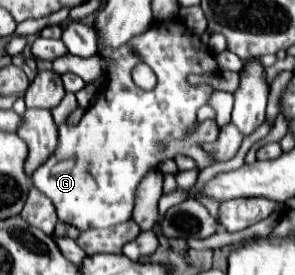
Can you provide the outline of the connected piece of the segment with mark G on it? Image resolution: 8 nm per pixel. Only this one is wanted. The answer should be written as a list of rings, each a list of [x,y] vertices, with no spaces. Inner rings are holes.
[[[170,18],[162,22],[154,22],[144,34],[132,38],[124,46],[112,50],[104,44],[100,38],[98,48],[100,54],[108,60],[112,60],[108,68],[108,86],[98,94],[98,100],[94,106],[86,110],[82,120],[78,124],[60,124],[58,132],[58,146],[54,154],[32,174],[32,184],[38,188],[46,198],[52,200],[58,220],[82,230],[88,228],[110,228],[122,222],[132,220],[132,210],[136,202],[136,188],[146,178],[148,172],[156,170],[158,164],[166,158],[174,158],[178,154],[190,156],[196,160],[198,170],[212,164],[212,158],[202,150],[204,142],[214,142],[218,136],[218,124],[216,122],[202,122],[196,124],[196,112],[204,104],[208,104],[214,88],[210,84],[192,86],[188,82],[190,74],[198,76],[218,76],[218,62],[210,50],[200,50],[192,42],[192,32],[186,28],[186,24],[180,18]],[[138,62],[150,64],[150,68],[156,72],[158,82],[152,90],[140,90],[132,82],[132,68]],[[188,128],[194,128],[192,136],[184,136]],[[158,142],[166,142],[166,148],[160,150]]]

